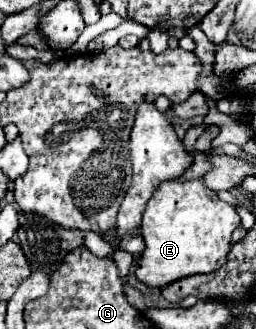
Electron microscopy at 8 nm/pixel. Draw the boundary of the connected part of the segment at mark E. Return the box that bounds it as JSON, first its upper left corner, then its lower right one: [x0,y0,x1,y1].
[136,179,240,287]

